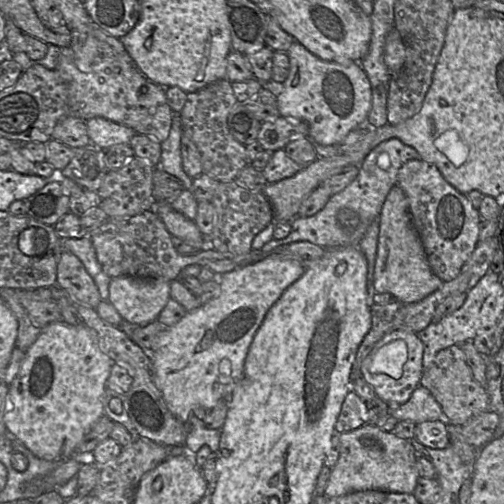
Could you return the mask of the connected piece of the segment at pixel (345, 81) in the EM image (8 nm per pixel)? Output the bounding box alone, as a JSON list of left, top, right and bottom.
[277,41,372,146]

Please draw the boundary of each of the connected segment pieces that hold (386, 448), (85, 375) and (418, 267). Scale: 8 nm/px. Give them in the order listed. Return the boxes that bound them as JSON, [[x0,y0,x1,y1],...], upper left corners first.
[[324,424,419,498],[4,321,114,461],[373,185,444,303]]

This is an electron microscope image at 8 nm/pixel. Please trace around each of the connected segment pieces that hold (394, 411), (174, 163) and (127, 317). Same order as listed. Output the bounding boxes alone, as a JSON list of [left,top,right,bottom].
[[389,385,450,425],[157,114,193,190],[108,276,169,326]]

